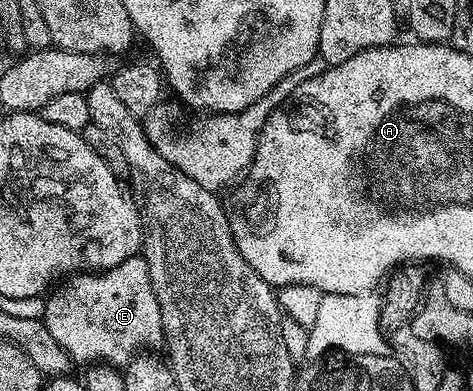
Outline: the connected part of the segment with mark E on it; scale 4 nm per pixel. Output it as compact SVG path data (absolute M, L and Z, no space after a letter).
M143 255L126 258L105 272L73 274L57 283L46 299L42 313L46 330L77 365L127 366L141 350L156 350L152 348L164 344L162 310Z

